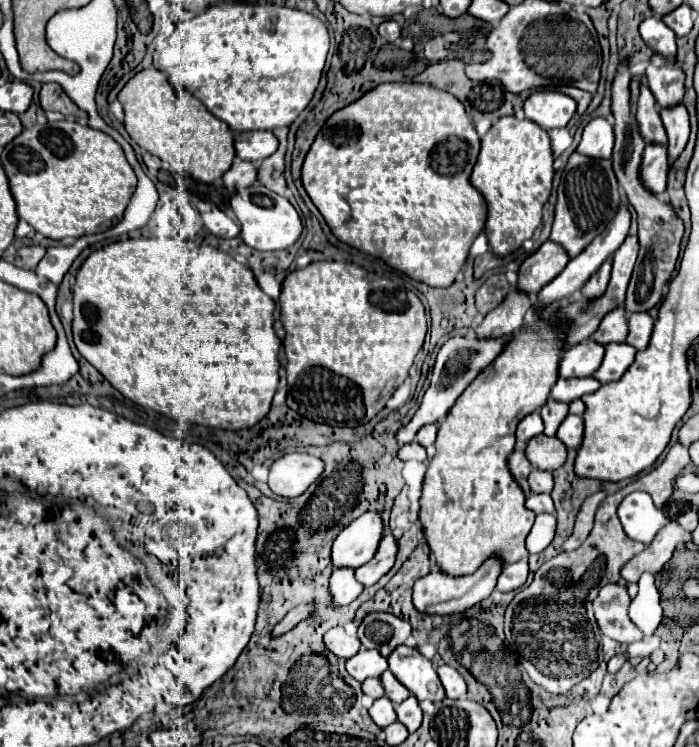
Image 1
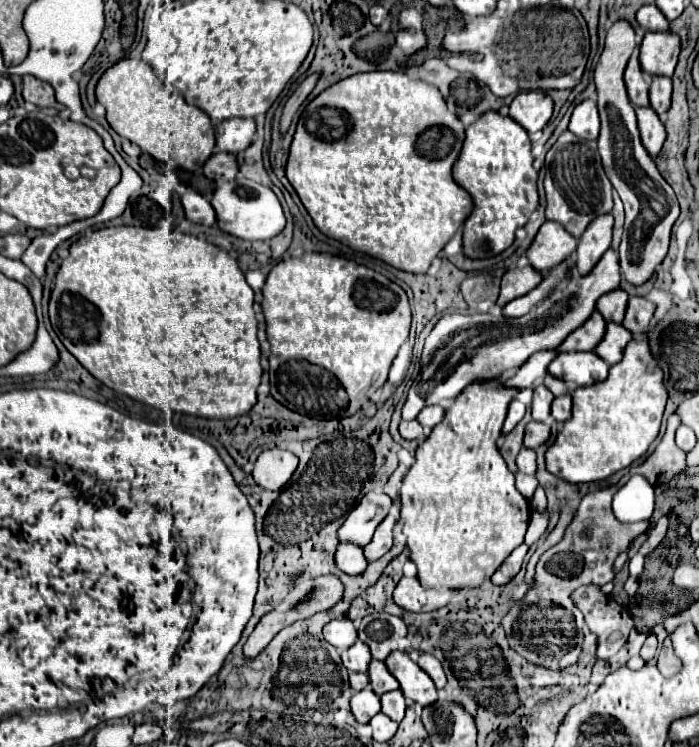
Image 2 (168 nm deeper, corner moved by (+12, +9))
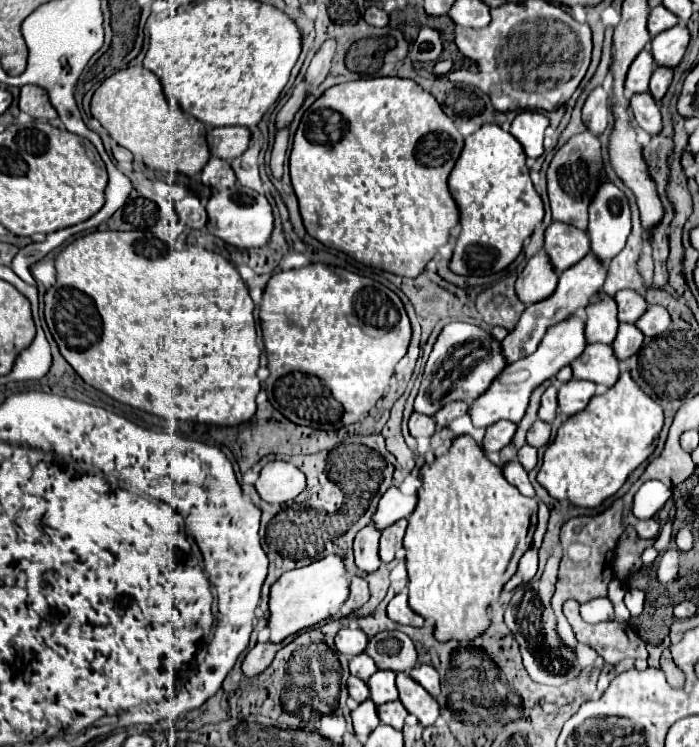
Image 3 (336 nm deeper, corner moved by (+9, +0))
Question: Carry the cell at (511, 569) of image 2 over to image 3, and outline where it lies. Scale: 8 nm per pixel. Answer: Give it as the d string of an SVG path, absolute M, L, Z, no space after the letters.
M531 547L531 549L521 557L519 569L517 569L517 573L505 583L505 589L511 591L511 589L515 589L515 587L519 587L519 585L523 585L523 583L527 583L527 581L531 581L531 579L535 577L535 573L537 573L537 549Z

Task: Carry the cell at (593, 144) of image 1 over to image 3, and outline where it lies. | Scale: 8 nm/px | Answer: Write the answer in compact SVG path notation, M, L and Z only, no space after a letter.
M595 87L583 105L583 121L595 135L603 133L609 123L609 99L607 89Z

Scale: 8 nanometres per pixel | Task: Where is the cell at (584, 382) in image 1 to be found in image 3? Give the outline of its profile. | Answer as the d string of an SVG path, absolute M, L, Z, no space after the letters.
M587 345L585 351L571 363L575 379L587 379L603 387L613 387L619 379L619 359L611 345Z

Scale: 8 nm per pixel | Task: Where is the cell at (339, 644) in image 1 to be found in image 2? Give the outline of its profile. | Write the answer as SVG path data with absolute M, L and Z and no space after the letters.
M330 620L324 630L324 640L332 644L336 650L346 650L356 642L356 628L352 626L350 620Z

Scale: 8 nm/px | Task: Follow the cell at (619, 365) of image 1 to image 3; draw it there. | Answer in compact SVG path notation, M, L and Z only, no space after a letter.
M621 323L617 339L613 341L613 349L615 349L617 359L623 361L623 359L631 357L633 353L639 351L641 343L643 343L643 333L633 323Z

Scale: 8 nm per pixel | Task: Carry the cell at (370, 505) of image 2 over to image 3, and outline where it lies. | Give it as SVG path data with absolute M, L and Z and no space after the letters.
M389 487L379 501L377 513L373 515L373 523L379 529L389 527L393 521L409 517L417 505L417 495L403 495L397 487Z

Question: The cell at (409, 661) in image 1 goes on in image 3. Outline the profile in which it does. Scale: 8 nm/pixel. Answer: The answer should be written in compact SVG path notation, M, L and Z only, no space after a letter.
M399 673L397 689L399 689L399 701L405 705L405 709L409 709L411 715L419 719L423 727L435 723L435 719L439 717L439 705L421 685L417 685L409 675Z

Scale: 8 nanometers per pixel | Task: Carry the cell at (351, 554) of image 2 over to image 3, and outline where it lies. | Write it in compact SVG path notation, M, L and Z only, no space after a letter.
M369 523L367 527L363 527L357 533L353 549L355 549L355 563L359 569L363 569L363 571L379 569L379 565L381 565L379 537L381 537L381 529L377 529L375 523Z

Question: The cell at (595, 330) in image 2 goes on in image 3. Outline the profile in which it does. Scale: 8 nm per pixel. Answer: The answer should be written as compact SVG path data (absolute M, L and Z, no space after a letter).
M599 293L597 301L587 305L587 327L585 337L587 343L613 343L619 327L617 305L615 299L607 293Z

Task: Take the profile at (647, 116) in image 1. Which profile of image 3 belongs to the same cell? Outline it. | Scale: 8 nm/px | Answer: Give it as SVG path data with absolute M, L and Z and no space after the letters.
M645 47L635 57L635 61L631 63L631 67L627 71L627 79L625 79L627 97L631 97L633 93L643 93L649 89L649 79L651 79L653 69L655 69L655 61L651 57L651 49Z

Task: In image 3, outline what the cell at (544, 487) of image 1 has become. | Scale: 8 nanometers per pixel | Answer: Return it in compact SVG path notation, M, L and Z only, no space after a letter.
M523 445L519 449L519 463L525 467L525 471L531 471L537 465L537 449L531 445Z

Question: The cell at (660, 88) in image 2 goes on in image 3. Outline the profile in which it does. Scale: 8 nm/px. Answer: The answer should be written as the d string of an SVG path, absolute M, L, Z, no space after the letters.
M657 67L651 75L651 83L649 83L649 91L653 93L655 101L661 101L661 97L667 93L667 87L673 79L673 69L665 69L665 67Z

